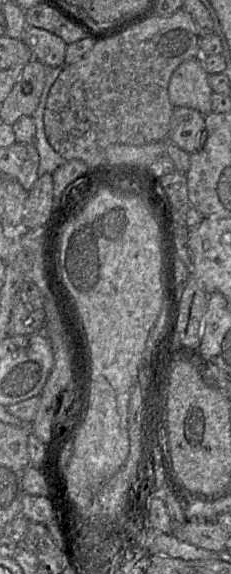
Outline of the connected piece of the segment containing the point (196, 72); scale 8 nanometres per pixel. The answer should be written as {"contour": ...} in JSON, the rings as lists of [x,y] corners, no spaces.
{"contour":[[[201,57],[182,62],[172,73],[168,95],[174,107],[187,107],[207,115],[212,111],[208,73],[203,68]]]}

